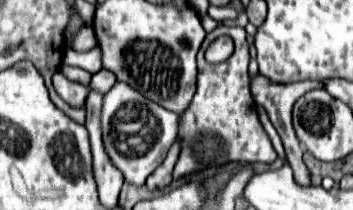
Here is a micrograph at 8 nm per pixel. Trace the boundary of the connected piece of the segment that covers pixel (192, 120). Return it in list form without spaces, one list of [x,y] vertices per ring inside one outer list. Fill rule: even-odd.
[[[218,26],[202,42],[202,48],[198,52],[198,90],[190,108],[180,116],[178,140],[182,142],[182,152],[174,168],[174,178],[200,172],[208,166],[222,166],[226,162],[272,164],[278,158],[266,130],[258,120],[256,104],[250,94],[248,60],[250,56],[248,56],[248,42],[246,42],[244,28]],[[222,34],[228,34],[234,40],[234,54],[226,62],[218,66],[210,66],[204,60],[204,52]]]

